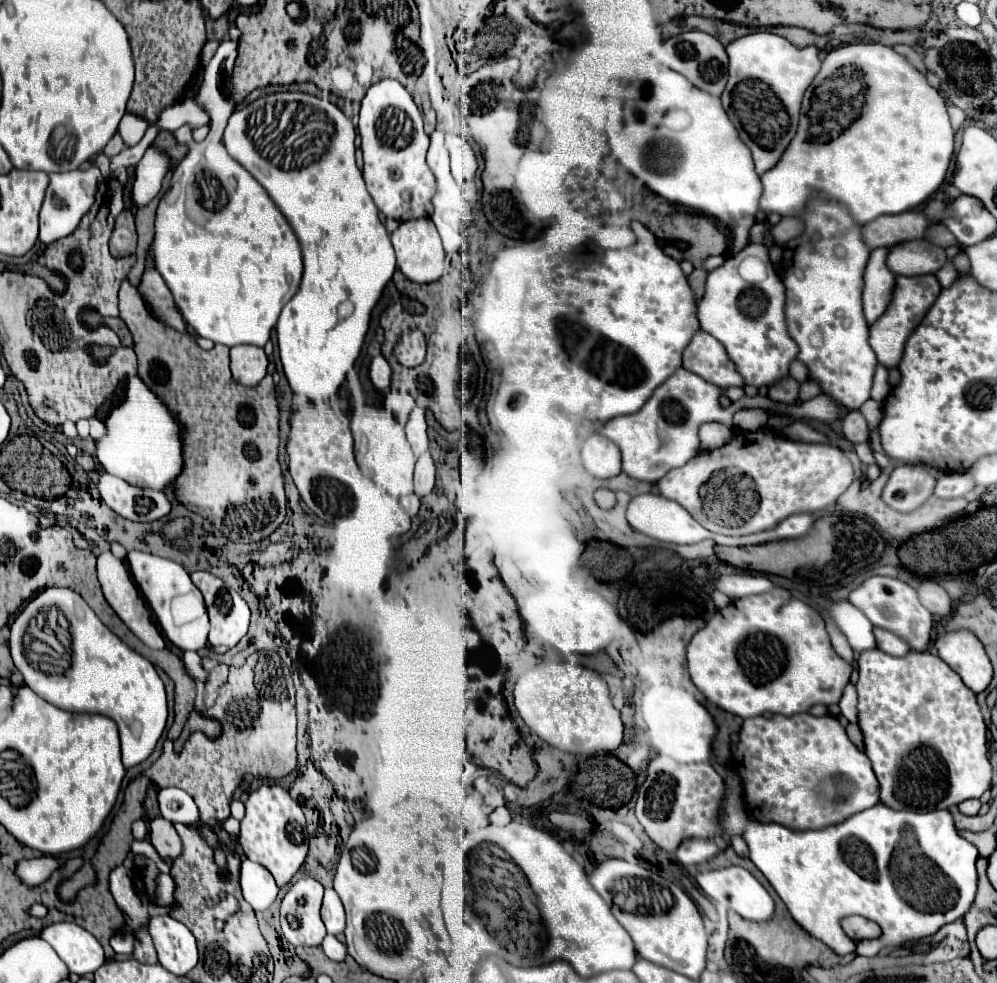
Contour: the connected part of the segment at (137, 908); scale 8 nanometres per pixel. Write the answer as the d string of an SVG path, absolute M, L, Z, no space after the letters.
M117 868L111 872L111 894L113 894L117 906L123 910L123 914L127 918L127 926L131 930L137 930L149 922L147 906L141 900L139 892L135 890L135 884L133 884L127 868Z

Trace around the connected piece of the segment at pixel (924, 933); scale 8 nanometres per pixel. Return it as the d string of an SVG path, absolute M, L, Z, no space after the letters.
M879 802L873 808L867 808L867 810L859 812L859 814L853 814L845 822L831 824L831 826L825 826L825 828L819 828L819 830L805 830L805 832L795 832L795 830L789 830L789 828L785 828L781 824L759 824L755 820L749 820L743 838L745 838L747 846L749 846L751 862L763 872L763 876L775 888L779 898L785 902L789 914L793 916L793 920L801 928L805 928L811 936L815 936L817 940L827 944L835 954L839 955L853 953L856 950L856 942L851 940L841 928L841 918L845 918L845 916L861 914L861 916L869 918L869 920L873 920L873 922L877 922L881 926L881 936L877 940L869 940L867 942L867 956L877 956L879 950L885 948L885 946L903 946L905 942L913 942L913 940L921 940L921 938L933 936L941 926L963 918L967 914L969 906L973 904L975 892L977 892L977 872L975 872L975 860L979 858L977 848L957 834L957 828L955 828L955 822L953 822L953 816L951 816L949 810L935 810L935 812L921 814L921 812L893 810L893 808L889 808L889 806Z

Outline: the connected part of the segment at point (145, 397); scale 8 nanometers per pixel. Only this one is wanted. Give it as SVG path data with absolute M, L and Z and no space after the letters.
M131 376L125 388L125 400L105 418L105 436L97 440L95 458L101 468L133 486L165 490L183 470L181 428L171 410L145 386L139 376Z

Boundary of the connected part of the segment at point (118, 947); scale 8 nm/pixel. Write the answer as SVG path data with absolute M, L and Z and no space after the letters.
M131 932L129 934L117 934L111 938L111 948L119 956L131 956L133 954L133 942L135 942L135 936Z

